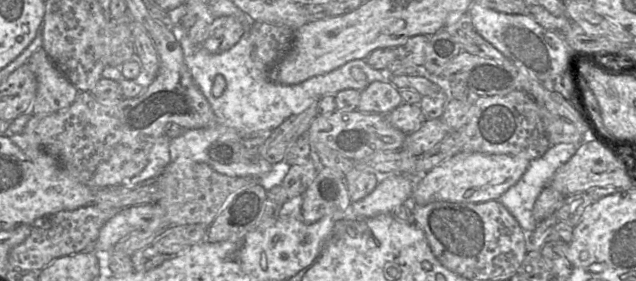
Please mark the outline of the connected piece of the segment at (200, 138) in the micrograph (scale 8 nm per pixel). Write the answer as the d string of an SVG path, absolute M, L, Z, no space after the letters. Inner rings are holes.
M172 25L174 29L174 35L176 36L178 42L180 43L184 61L192 75L192 78L196 85L199 87L203 95L208 100L216 118L216 122L214 125L207 128L200 129L187 129L178 137L172 138L169 140L169 155L170 162L174 162L176 160L193 160L196 162L202 162L208 164L212 169L220 174L224 174L232 177L240 177L240 176L251 176L253 178L261 179L262 176L269 173L272 169L273 165L270 164L267 160L260 158L256 161L252 161L249 163L232 163L232 164L221 164L214 160L212 160L208 156L208 148L215 141L227 141L227 140L240 140L253 137L255 135L269 135L274 129L280 126L286 119L291 116L297 115L308 109L313 102L317 102L321 97L326 95L335 95L341 90L345 89L355 89L362 91L364 90L370 83L374 81L389 81L389 74L386 71L381 71L374 69L371 67L366 60L364 59L355 59L351 60L341 67L323 74L311 77L301 83L285 85L275 82L271 78L268 77L265 73L259 71L255 66L254 62L251 59L250 52L250 44L249 44L249 31L243 34L240 40L229 50L224 51L219 54L211 54L207 52L202 46L194 45L190 42L187 32L185 29L178 25ZM354 67L358 67L364 73L365 79L356 80L351 74L351 70ZM221 75L225 79L225 89L219 96L213 96L212 90L214 86L214 80L216 76Z

